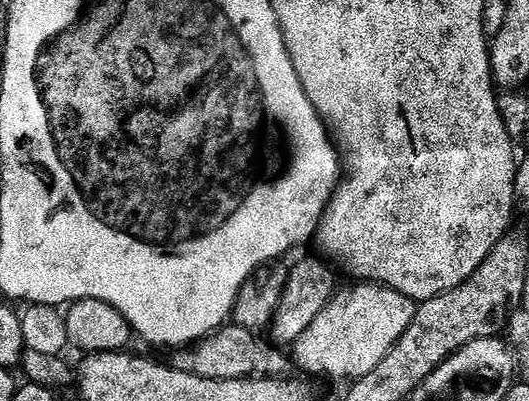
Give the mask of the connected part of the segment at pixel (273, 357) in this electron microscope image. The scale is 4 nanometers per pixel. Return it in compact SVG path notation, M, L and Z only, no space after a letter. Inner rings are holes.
M227 323L222 326L220 329L214 330L214 332L209 333L207 337L202 338L201 341L197 342L193 347L182 347L177 350L178 353L175 355L174 359L172 359L172 366L173 369L176 371L184 371L188 375L200 375L200 379L244 379L245 377L252 377L255 376L255 374L258 375L282 375L287 372L286 369L286 361L288 365L288 357L285 352L281 348L277 347L269 347L270 349L265 349L264 346L261 345L260 342L258 342L259 334L255 332L253 329L245 329L244 327L240 327L239 325L235 325L233 323Z

